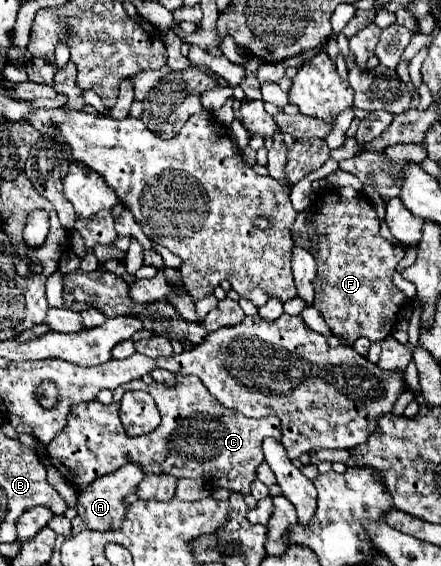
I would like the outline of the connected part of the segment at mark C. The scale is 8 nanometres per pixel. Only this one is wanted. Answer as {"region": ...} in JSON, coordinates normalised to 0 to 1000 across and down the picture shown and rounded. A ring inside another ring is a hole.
{"region":[[[404,664],[395,686],[376,686],[358,675],[327,678],[322,671],[281,678],[259,689],[254,714],[236,717],[222,707],[172,714],[159,724],[150,756],[104,788],[118,820],[177,869],[190,866],[222,841],[263,834],[277,820],[308,816],[322,820],[327,837],[385,834],[399,845],[435,845],[454,859],[517,862],[522,869],[567,873],[567,855],[580,848],[580,827],[599,813],[594,777],[617,770],[635,777],[635,742],[626,735],[608,739],[558,739],[553,731],[522,728],[476,693],[444,664]],[[286,689],[331,689],[354,707],[367,731],[367,749],[336,763],[331,770],[295,774],[286,770],[268,724],[272,703]]]}

